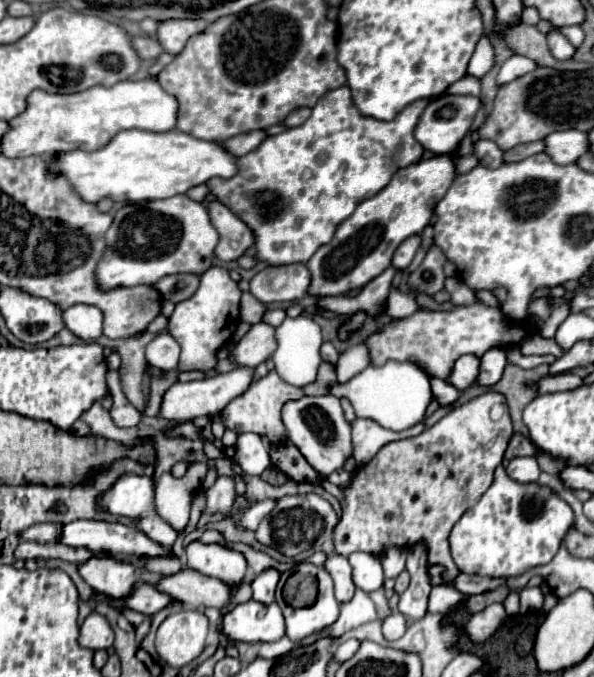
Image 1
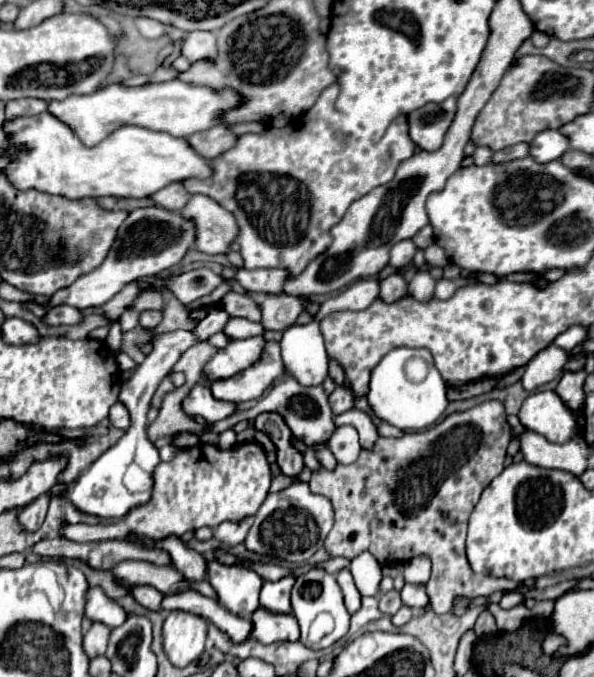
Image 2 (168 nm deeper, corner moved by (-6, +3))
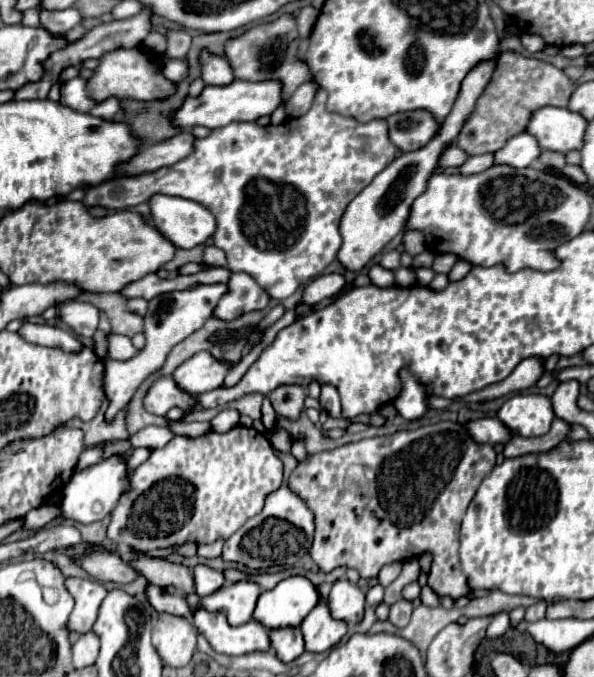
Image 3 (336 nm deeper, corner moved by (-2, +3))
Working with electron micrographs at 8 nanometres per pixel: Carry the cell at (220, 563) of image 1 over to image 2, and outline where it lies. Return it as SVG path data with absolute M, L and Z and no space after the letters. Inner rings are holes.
M210 562L210 568L212 568L210 584L218 594L218 602L236 616L242 618L252 616L252 612L260 606L258 594L264 580L260 580L260 576L256 576L254 570L240 564L226 566Z

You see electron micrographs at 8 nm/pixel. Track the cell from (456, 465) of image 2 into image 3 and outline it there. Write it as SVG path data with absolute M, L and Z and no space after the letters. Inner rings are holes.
M444 420L444 422L438 422L438 424L422 426L418 430L402 430L402 432L390 434L390 436L382 436L382 438L364 438L364 440L358 440L354 444L340 446L336 450L312 454L306 462L300 462L298 468L290 474L288 486L300 498L304 498L306 504L314 510L314 516L316 516L316 534L314 534L314 544L310 548L310 556L318 564L320 570L330 572L330 570L334 570L338 566L348 566L348 568L356 568L362 578L372 578L372 576L378 576L380 568L386 566L386 564L404 562L404 560L410 560L410 558L416 558L416 556L428 552L428 554L432 554L432 566L430 566L430 572L428 572L428 586L438 594L438 598L450 596L450 598L458 600L458 598L468 596L472 592L468 588L468 578L464 576L464 572L460 570L460 564L458 564L460 522L462 522L462 516L464 516L464 512L466 512L472 496L476 494L476 488L480 486L480 480L484 480L484 476L488 472L492 472L494 466L496 466L496 452L494 452L494 448L490 444L476 444L476 440L472 440L472 436L468 436L468 428L466 426L462 426L460 422Z

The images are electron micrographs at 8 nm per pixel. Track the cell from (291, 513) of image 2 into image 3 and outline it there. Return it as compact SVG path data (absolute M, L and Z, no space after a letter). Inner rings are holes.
M280 486L276 492L268 494L262 512L246 520L246 524L226 540L222 558L230 562L240 562L248 568L270 568L270 566L290 568L310 552L312 536L314 536L312 510L288 486Z

